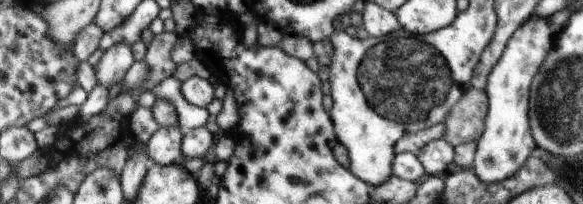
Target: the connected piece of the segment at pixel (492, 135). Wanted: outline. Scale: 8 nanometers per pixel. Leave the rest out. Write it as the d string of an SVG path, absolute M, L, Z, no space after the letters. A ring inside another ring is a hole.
M529 17L507 41L505 50L497 64L491 69L485 87L488 96L488 113L485 117L483 134L476 142L477 150L472 164L475 174L486 183L509 183L524 162L537 152L537 146L530 127L530 86L533 77L540 71L543 61L554 46L555 36L549 17Z

